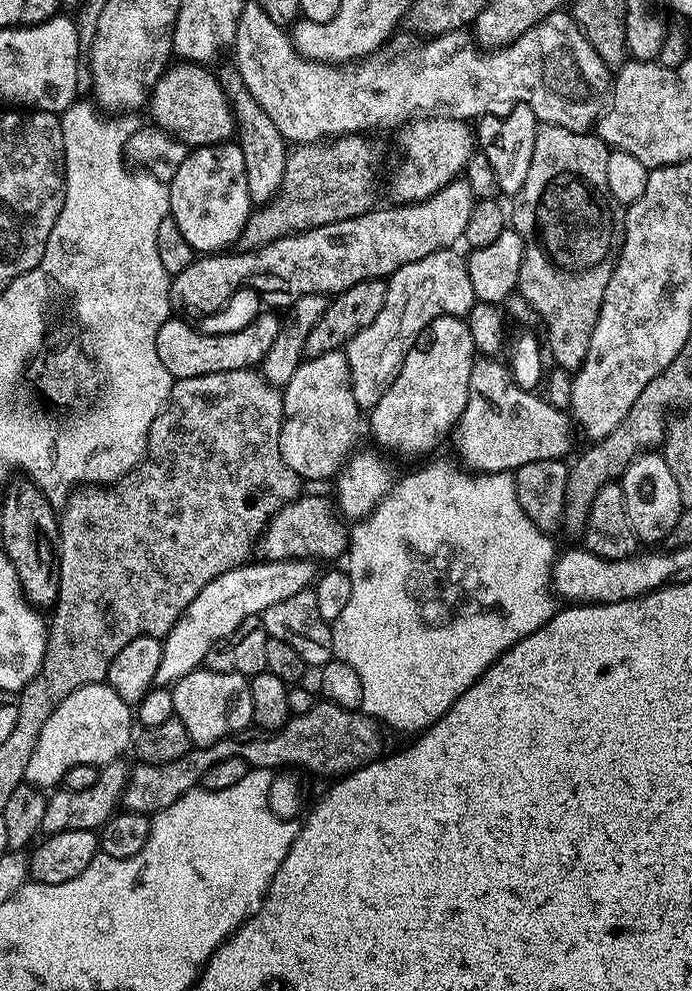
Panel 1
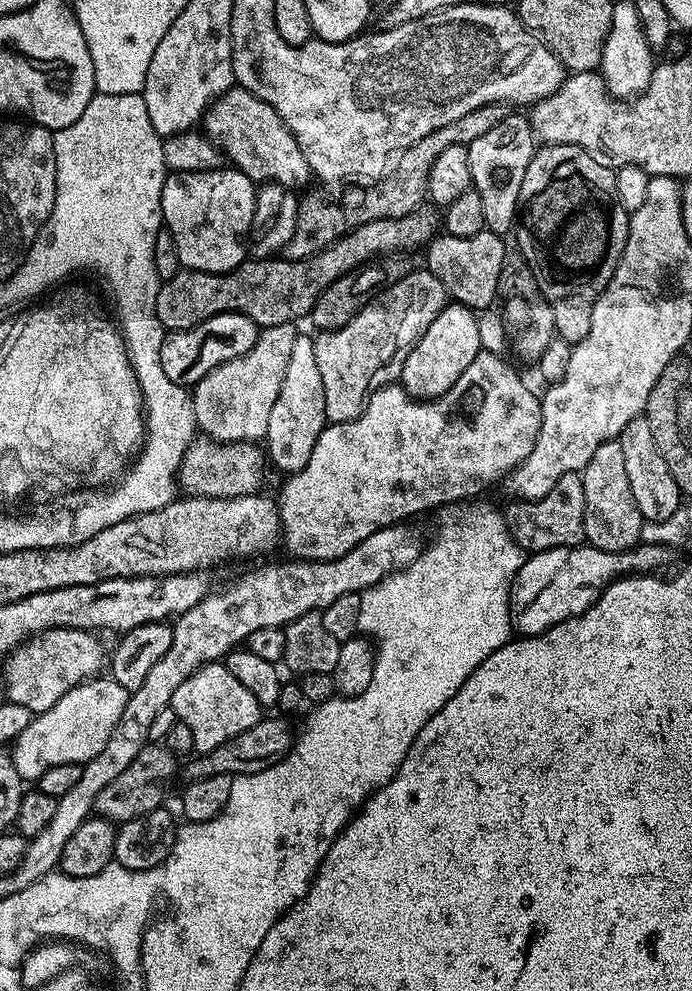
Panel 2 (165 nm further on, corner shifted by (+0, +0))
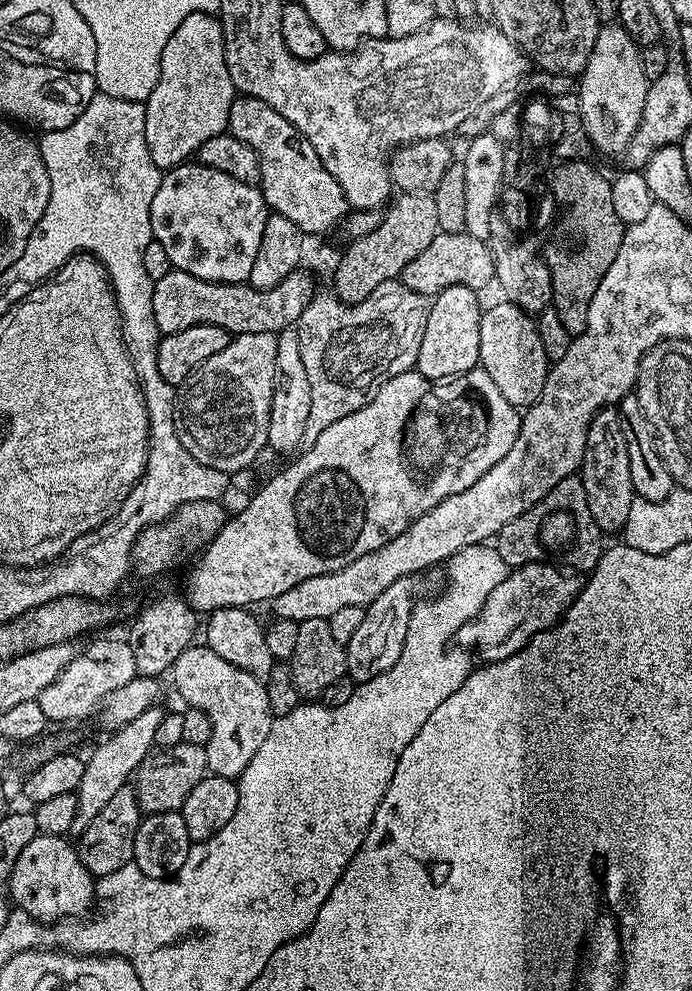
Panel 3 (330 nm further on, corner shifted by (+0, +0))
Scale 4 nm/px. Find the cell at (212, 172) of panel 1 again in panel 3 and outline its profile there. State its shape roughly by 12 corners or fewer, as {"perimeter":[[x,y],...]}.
{"perimeter":[[185,162],[161,175],[152,238],[173,269],[247,281],[259,187]]}

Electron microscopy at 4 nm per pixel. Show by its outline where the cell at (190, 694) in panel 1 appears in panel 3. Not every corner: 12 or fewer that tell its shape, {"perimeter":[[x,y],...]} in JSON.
{"perimeter":[[206,646],[178,654],[183,703],[210,718],[209,773],[236,780],[274,717],[265,681]]}

